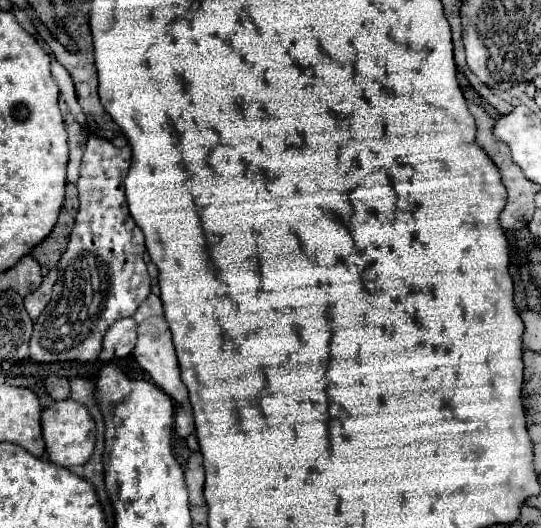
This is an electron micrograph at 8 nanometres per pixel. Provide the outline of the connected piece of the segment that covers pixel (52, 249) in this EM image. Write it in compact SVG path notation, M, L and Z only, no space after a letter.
M67 185L65 205L61 209L59 221L57 221L53 233L41 245L37 245L31 251L33 259L37 259L41 267L51 269L51 267L55 267L59 263L61 253L65 251L65 245L69 243L69 229L73 229L73 217L77 215L77 205L79 205L77 187L75 185Z

